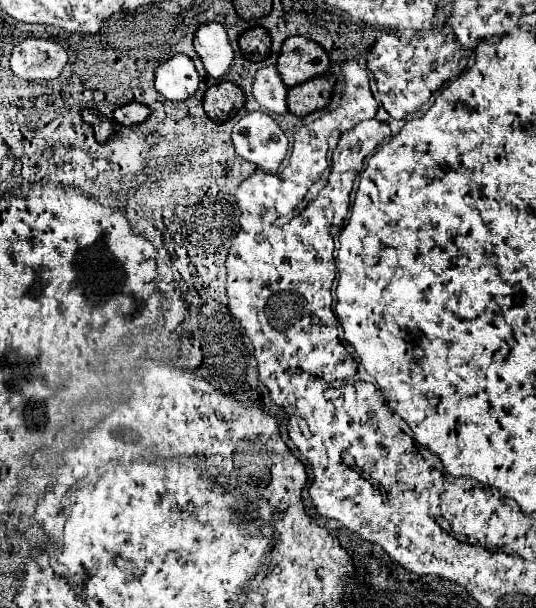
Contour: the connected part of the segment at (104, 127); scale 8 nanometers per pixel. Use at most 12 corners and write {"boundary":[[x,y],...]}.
{"boundary":[[103,114],[93,118],[95,140],[105,144],[113,134],[113,120]]}

